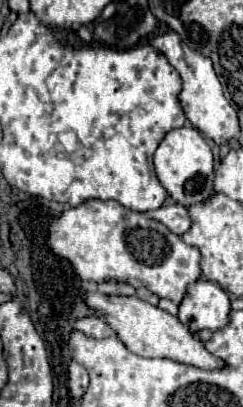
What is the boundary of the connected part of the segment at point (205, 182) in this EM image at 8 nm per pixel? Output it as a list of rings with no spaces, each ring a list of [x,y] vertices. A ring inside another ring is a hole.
[[[192,126],[170,130],[154,154],[154,168],[160,184],[182,206],[204,202],[214,192],[214,156],[202,134]]]

